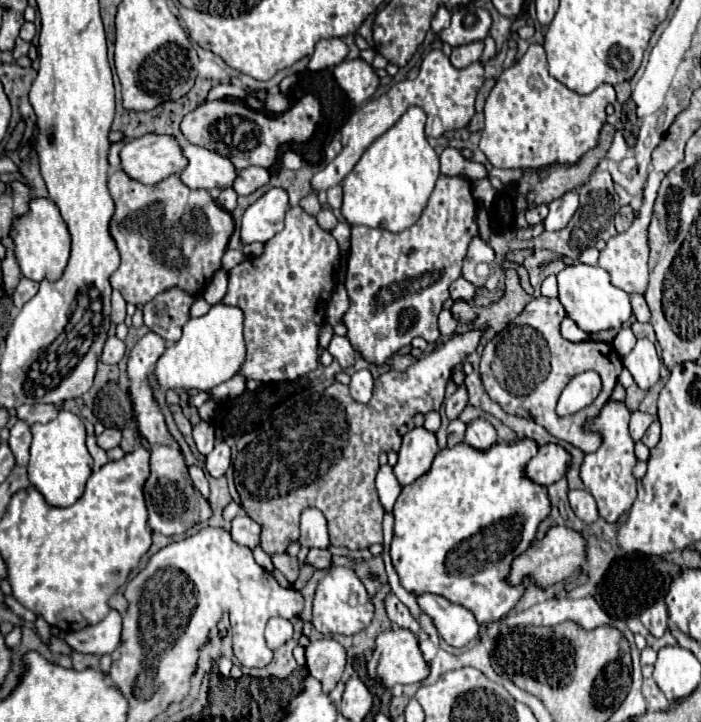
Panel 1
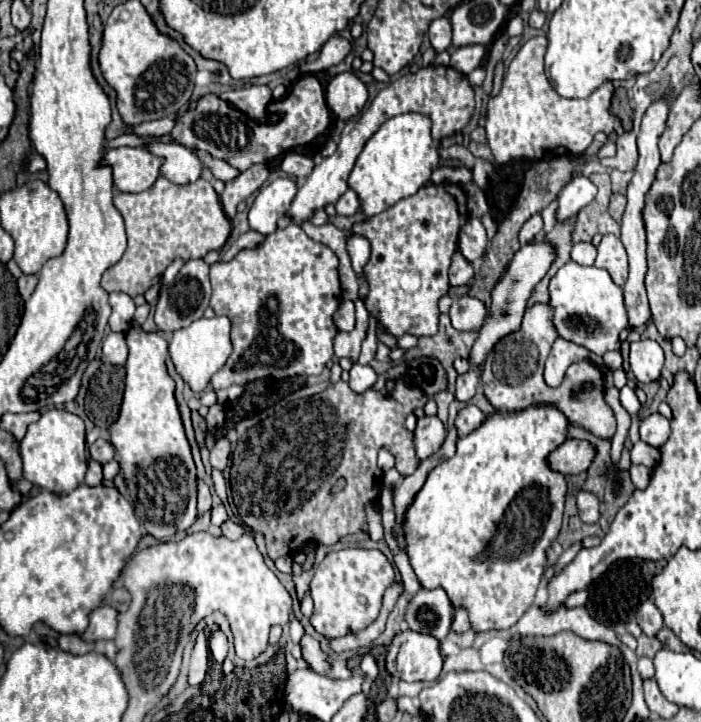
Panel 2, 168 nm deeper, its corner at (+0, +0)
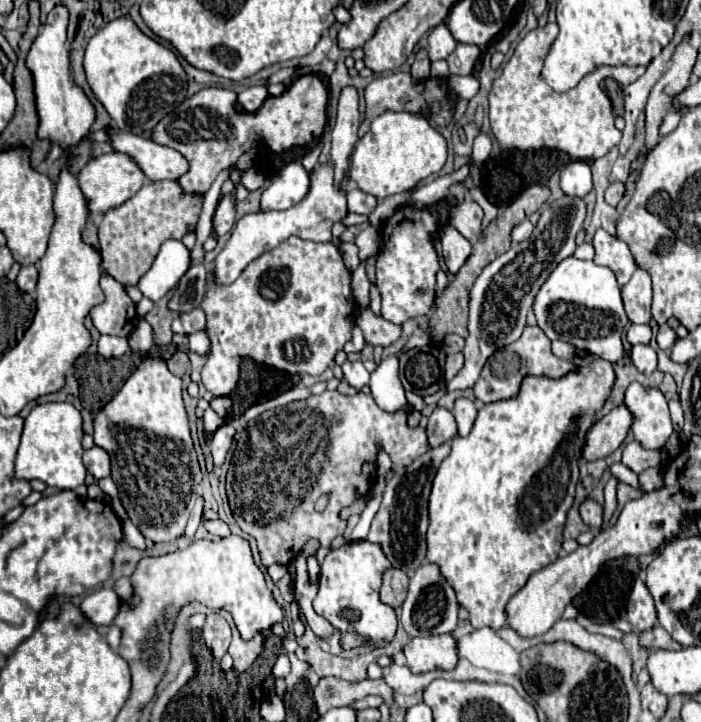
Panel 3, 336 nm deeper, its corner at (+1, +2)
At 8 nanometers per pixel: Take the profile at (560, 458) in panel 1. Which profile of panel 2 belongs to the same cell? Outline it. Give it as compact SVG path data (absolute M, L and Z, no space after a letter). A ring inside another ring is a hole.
M566 440L548 456L548 464L564 476L570 476L588 470L594 456L596 448L588 440Z

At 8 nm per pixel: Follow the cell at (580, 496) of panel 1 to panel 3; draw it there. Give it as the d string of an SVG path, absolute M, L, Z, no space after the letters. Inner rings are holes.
M587 498L581 506L579 506L579 512L581 512L581 518L587 526L599 530L601 528L601 516L603 516L603 506L597 504L595 500Z

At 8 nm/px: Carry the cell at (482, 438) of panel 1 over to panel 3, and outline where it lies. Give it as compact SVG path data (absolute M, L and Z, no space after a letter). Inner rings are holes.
M457 398L455 408L453 408L453 416L457 420L457 434L467 436L475 418L477 418L477 406L467 398Z

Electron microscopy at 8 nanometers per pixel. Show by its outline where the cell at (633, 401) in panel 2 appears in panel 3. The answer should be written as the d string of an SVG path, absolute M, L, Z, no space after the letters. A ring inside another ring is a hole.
M631 382L625 392L624 404L633 416L635 440L645 448L663 448L667 438L673 434L673 424L665 396L657 388L641 386Z

